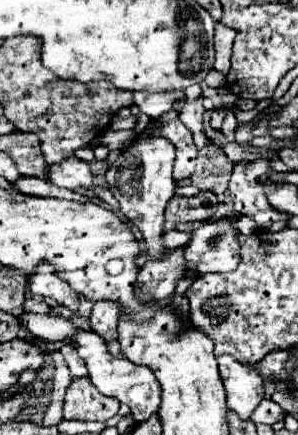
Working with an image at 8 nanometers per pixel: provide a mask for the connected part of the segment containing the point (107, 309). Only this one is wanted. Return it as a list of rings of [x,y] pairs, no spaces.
[[[97,302],[91,310],[89,324],[99,336],[117,336],[117,306],[113,302]]]

